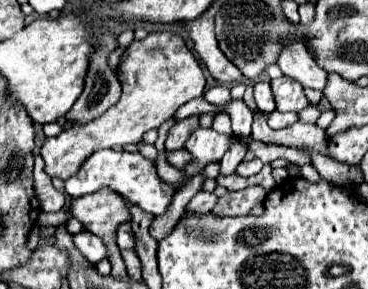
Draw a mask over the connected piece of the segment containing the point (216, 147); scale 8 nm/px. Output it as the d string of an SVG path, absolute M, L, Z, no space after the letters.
M198 127L188 137L186 149L192 155L192 161L182 167L182 171L186 173L186 177L192 177L200 173L208 163L220 161L224 157L224 153L228 151L228 137L216 133L214 129Z

